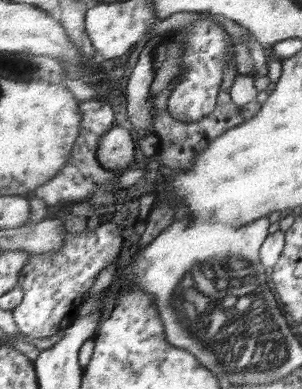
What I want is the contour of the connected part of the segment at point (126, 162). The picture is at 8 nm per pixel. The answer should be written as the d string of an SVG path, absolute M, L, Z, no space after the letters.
M122 127L111 129L106 136L102 137L96 157L102 167L110 170L127 170L132 167L134 165L134 141L130 139L130 131L122 129Z

